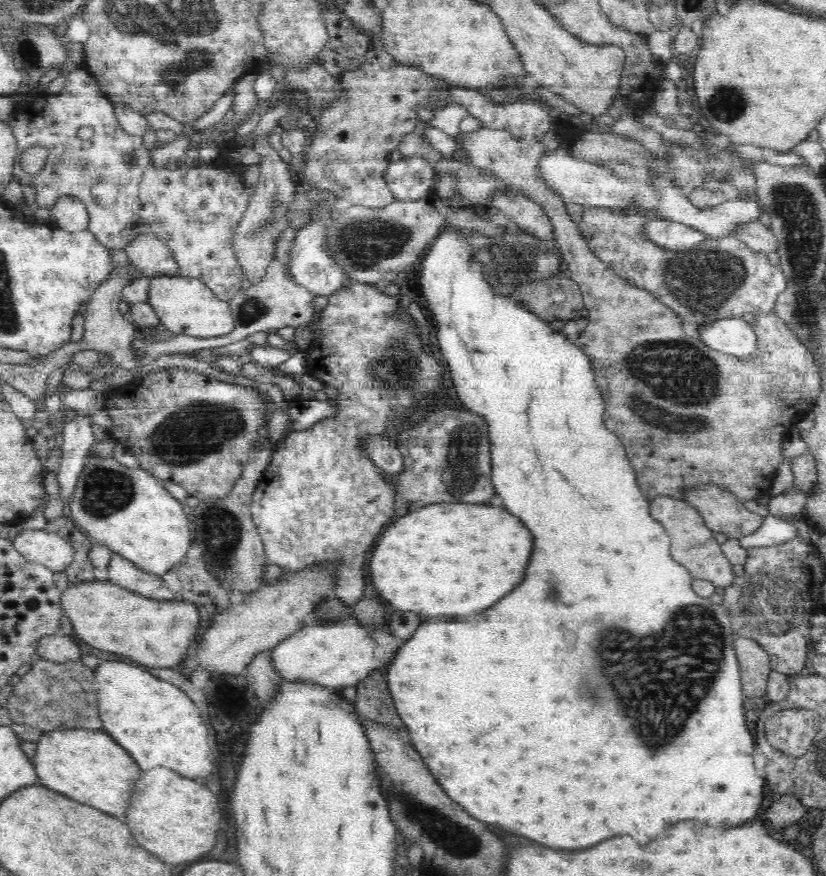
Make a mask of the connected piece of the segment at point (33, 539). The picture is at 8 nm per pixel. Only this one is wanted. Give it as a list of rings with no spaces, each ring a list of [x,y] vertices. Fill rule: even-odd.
[[[46,528],[26,529],[12,540],[12,544],[28,562],[43,564],[54,572],[72,567],[74,549],[61,536]]]

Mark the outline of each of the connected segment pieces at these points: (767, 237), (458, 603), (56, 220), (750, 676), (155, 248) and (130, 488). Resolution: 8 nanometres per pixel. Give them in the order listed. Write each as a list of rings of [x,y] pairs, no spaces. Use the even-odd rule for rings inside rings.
[[[754,221],[753,223],[740,224],[729,236],[743,242],[756,252],[771,256],[774,255],[777,247],[776,237],[764,222]]]
[[[434,503],[417,509],[412,508],[407,514],[388,524],[386,529],[380,533],[375,544],[368,564],[368,568],[370,568],[368,576],[377,590],[376,595],[393,610],[416,612],[420,616],[454,616],[454,614],[464,616],[468,612],[490,608],[494,602],[498,602],[502,596],[506,596],[520,584],[520,580],[524,578],[524,570],[526,570],[528,558],[530,558],[530,552],[532,552],[532,544],[534,542],[532,542],[532,534],[528,532],[528,528],[516,516],[510,516],[510,512],[506,512],[500,507],[492,508],[492,506],[482,506],[482,504]]]
[[[60,196],[51,208],[51,225],[70,232],[88,229],[89,214],[85,204],[72,196]]]
[[[737,638],[733,644],[744,696],[764,696],[771,673],[771,658],[766,649],[750,638]]]
[[[140,235],[131,240],[124,248],[129,264],[134,266],[141,276],[176,276],[179,266],[170,248],[156,235]]]
[[[90,456],[77,481],[67,512],[93,543],[108,545],[138,568],[162,576],[183,562],[193,540],[190,512],[142,468],[122,466],[113,458]]]

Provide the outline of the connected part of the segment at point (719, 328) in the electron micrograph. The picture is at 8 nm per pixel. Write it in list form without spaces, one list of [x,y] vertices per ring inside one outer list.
[[[741,318],[714,320],[698,330],[700,339],[712,350],[736,358],[748,358],[756,352],[756,333],[752,325]]]

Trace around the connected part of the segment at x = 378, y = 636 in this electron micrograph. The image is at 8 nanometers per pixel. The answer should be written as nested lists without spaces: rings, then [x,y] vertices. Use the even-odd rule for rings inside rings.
[[[351,615],[338,622],[322,622],[315,618],[300,625],[298,632],[271,649],[271,664],[281,680],[342,688],[358,684],[367,674],[390,662],[402,642],[393,637],[387,625],[378,630],[362,628]]]

